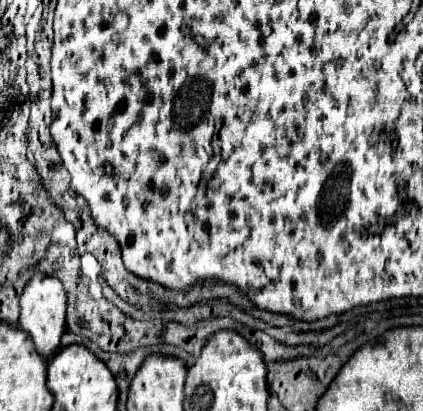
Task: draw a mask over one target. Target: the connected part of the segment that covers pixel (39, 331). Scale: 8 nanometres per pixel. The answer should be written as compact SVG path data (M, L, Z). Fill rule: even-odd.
M35 273L21 295L21 317L19 317L19 327L27 331L35 343L35 349L43 357L51 357L59 349L61 335L67 331L65 327L65 309L67 309L67 299L65 299L65 289L59 279L49 277L45 273Z

